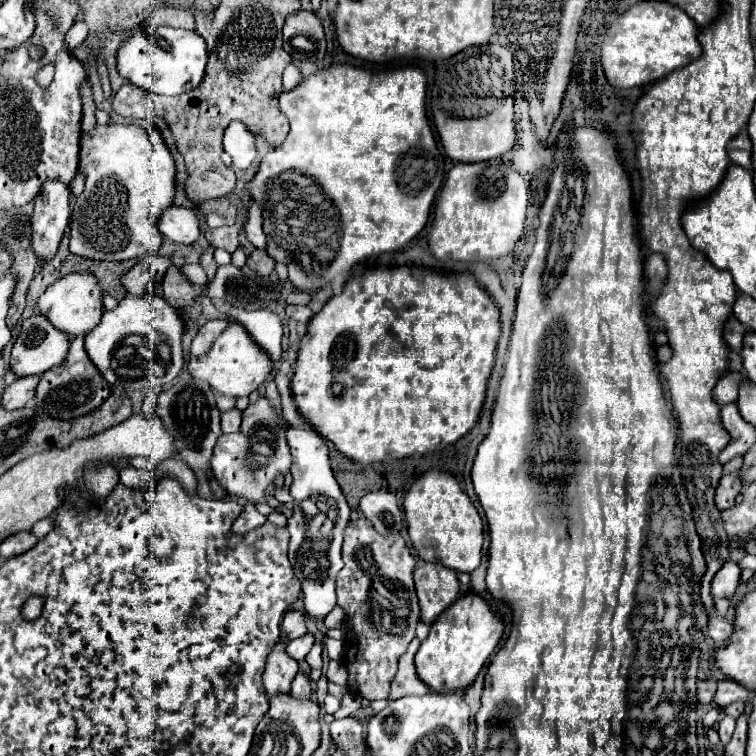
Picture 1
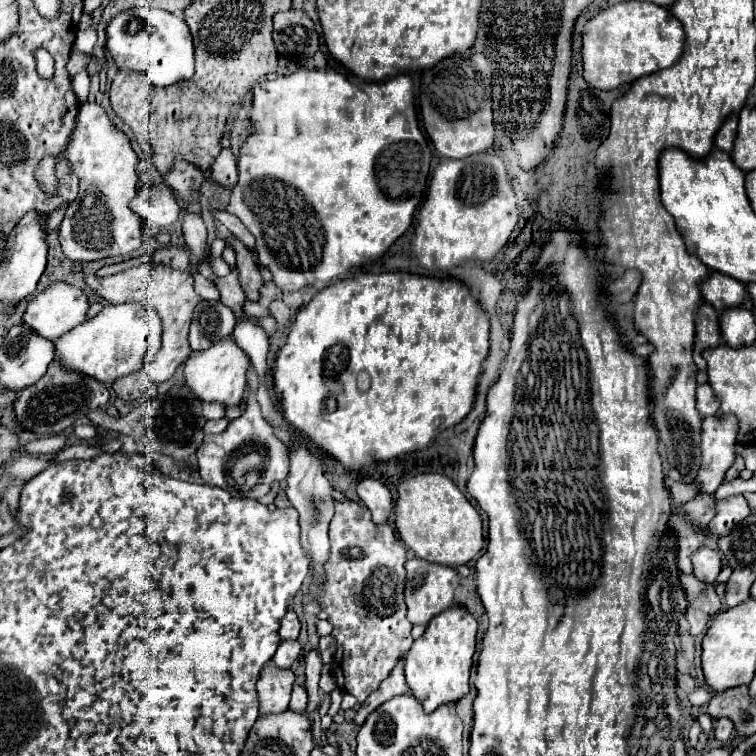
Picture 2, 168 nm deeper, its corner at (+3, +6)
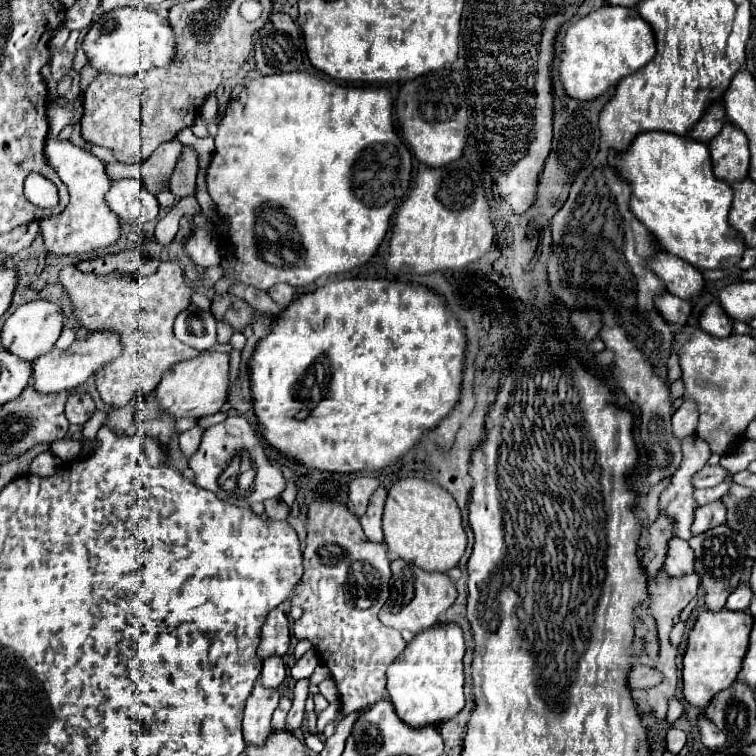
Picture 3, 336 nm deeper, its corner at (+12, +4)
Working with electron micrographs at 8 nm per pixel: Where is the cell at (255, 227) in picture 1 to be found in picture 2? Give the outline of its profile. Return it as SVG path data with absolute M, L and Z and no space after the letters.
M211 210L211 214L213 214L213 218L215 220L219 220L221 224L225 224L227 228L229 228L229 232L233 234L233 236L237 236L249 250L253 250L255 248L255 238L251 236L251 232L243 226L243 222L237 218L237 216L233 216L233 214L229 214L229 212L221 212L221 210Z

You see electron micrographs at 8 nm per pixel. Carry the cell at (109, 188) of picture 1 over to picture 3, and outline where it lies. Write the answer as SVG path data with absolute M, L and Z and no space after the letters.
M60 138L48 140L44 152L48 154L48 162L52 162L52 168L58 172L60 180L70 190L70 204L66 206L66 210L60 216L40 220L40 230L48 252L56 256L80 256L114 244L120 238L120 218L110 210L110 206L104 200L106 192L112 186L112 180L106 174L106 164L98 160L90 150Z

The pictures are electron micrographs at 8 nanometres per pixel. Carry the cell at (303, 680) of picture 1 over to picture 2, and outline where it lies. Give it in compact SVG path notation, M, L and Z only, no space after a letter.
M293 686L293 696L291 696L291 702L289 702L289 710L305 712L305 706L307 706L307 692L305 692L305 688Z

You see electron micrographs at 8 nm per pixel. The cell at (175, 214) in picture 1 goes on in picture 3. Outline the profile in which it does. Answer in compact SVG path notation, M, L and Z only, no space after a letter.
M138 178L114 180L110 192L106 194L108 206L130 224L144 224L158 218L160 204L154 194L150 194Z

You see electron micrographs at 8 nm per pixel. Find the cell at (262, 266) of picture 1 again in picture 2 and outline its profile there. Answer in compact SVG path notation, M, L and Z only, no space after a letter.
M225 238L225 244L229 242L229 246L235 250L237 254L237 270L239 270L239 284L245 292L245 298L251 302L259 300L259 288L263 284L263 278L259 274L259 266L255 264L255 254L243 246L241 240L237 238Z

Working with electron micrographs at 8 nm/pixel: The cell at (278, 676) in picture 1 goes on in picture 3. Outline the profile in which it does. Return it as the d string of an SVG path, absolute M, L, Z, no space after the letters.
M260 682L254 684L250 698L246 700L244 708L244 740L248 744L264 744L268 734L272 732L270 722L272 714L278 708L280 692L262 686Z

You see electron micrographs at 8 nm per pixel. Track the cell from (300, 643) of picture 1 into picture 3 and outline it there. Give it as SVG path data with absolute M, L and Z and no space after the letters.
M280 656L266 658L258 682L268 686L268 688L278 688L284 682L284 678L286 678L286 664L284 664L284 660Z

